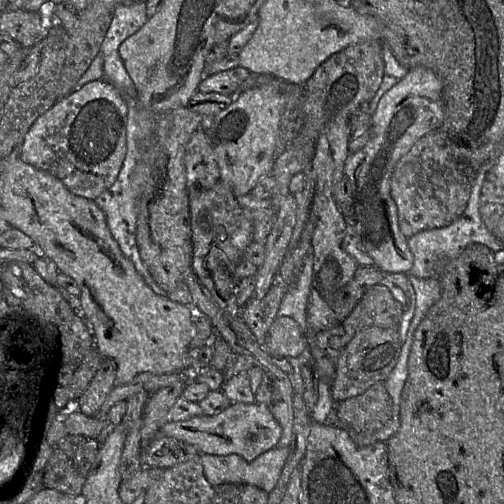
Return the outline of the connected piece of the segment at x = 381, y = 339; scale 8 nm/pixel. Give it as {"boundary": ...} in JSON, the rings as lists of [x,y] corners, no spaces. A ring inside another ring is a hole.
{"boundary":[[[370,326],[358,332],[337,359],[336,377],[331,384],[335,403],[362,395],[376,383],[384,383],[398,362],[402,346],[398,328]]]}

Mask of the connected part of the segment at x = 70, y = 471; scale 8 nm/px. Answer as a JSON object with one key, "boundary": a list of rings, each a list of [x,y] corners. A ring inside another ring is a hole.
{"boundary":[[[68,434],[56,446],[45,466],[43,486],[59,492],[76,496],[82,494],[82,488],[98,453],[100,442],[85,435]]]}

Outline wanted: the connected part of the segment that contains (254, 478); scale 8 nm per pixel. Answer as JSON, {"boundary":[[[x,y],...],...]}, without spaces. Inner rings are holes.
{"boundary":[[[274,447],[252,461],[238,454],[202,453],[204,475],[212,486],[224,483],[251,484],[269,493],[277,484],[290,454],[290,447]]]}

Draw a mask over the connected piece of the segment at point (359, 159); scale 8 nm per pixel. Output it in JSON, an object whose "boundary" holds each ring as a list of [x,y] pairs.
{"boundary":[[[417,66],[409,69],[403,78],[383,94],[371,120],[371,139],[361,150],[350,153],[345,162],[344,174],[348,176],[351,185],[351,203],[342,207],[341,212],[347,221],[348,234],[359,236],[362,250],[371,257],[376,267],[384,273],[409,274],[414,257],[407,238],[399,228],[398,209],[391,196],[391,177],[401,157],[409,152],[421,137],[440,128],[444,120],[441,80],[429,68]]]}

